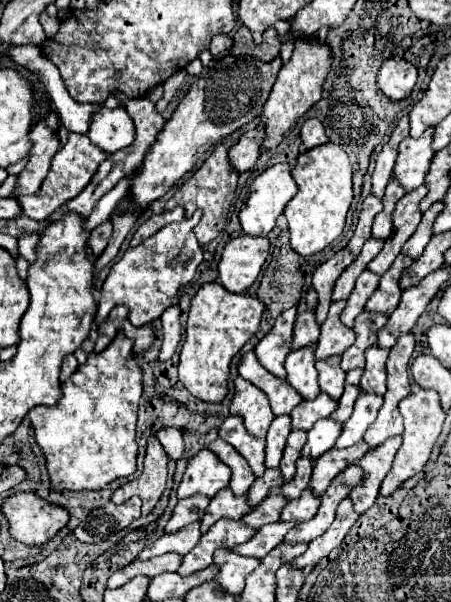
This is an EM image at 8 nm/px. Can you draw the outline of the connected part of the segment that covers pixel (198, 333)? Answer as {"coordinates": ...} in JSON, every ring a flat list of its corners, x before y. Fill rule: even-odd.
{"coordinates":[[216,281,198,289,188,311,186,339,178,363,178,377,194,397,208,403,220,403,226,397,230,361,258,331,262,315,264,303,256,297,230,293]]}

